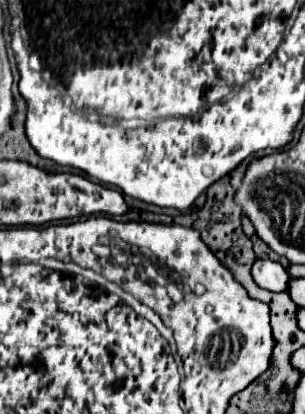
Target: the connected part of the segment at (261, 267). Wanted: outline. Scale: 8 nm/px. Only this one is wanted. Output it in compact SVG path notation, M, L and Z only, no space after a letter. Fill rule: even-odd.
M255 260L255 264L251 266L251 276L257 286L271 292L283 292L289 282L287 270L273 260Z

